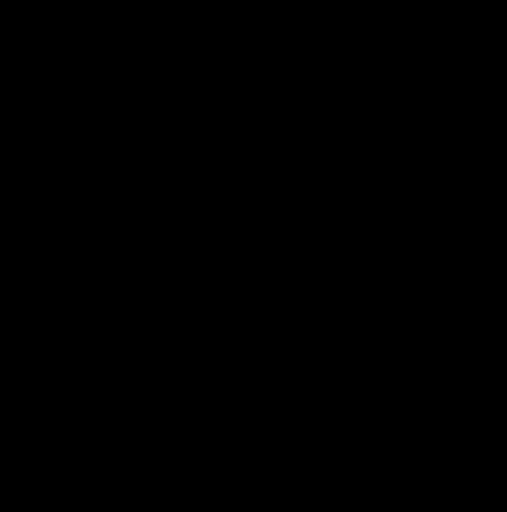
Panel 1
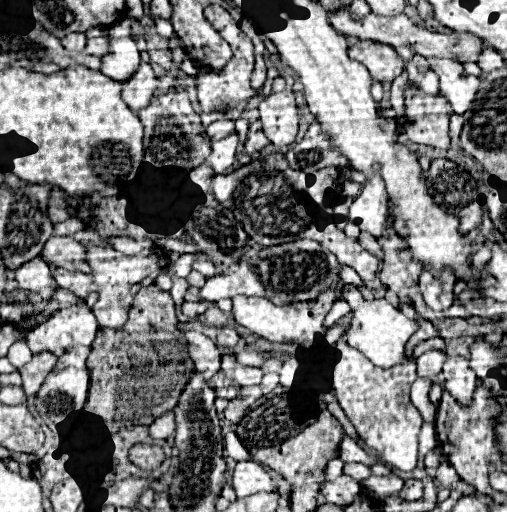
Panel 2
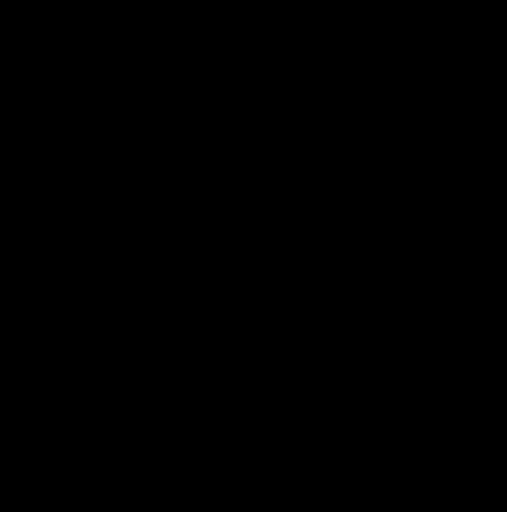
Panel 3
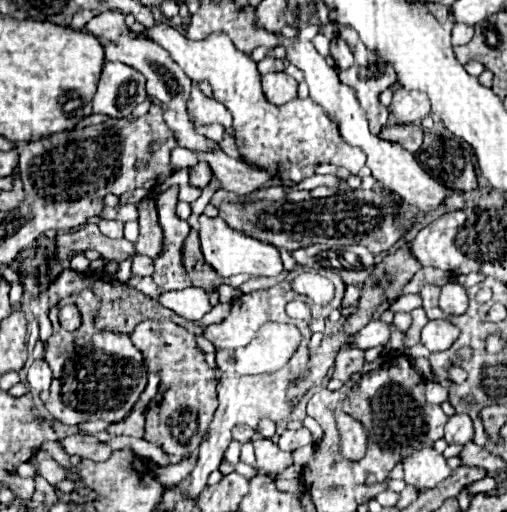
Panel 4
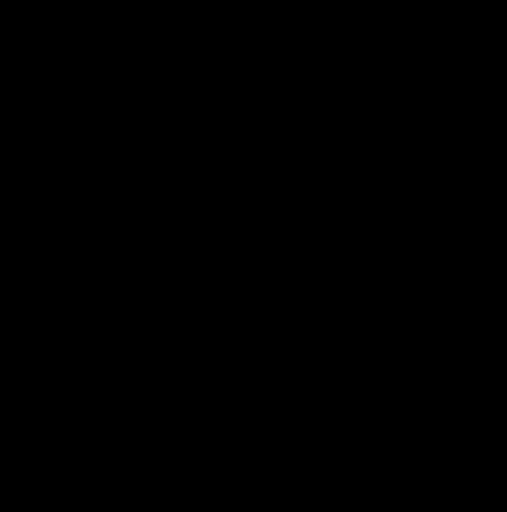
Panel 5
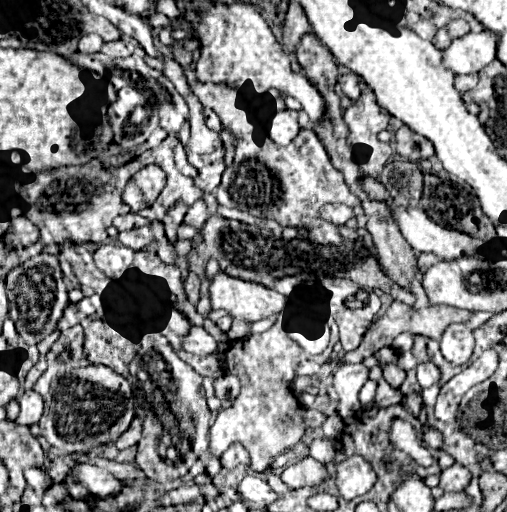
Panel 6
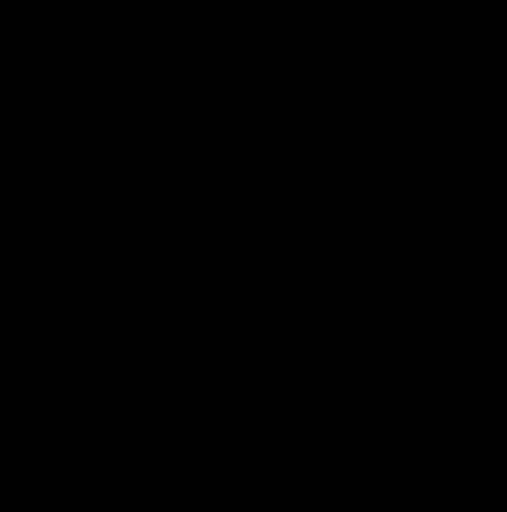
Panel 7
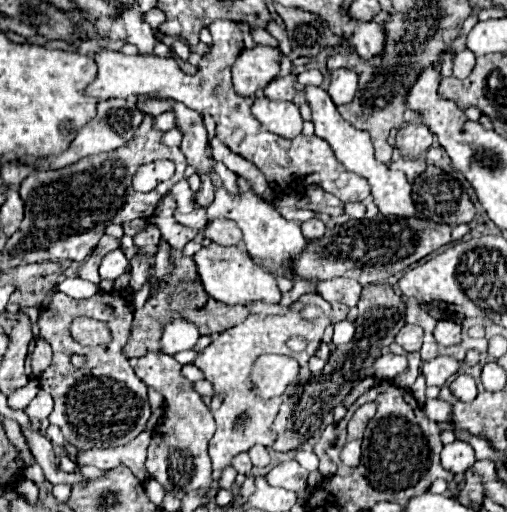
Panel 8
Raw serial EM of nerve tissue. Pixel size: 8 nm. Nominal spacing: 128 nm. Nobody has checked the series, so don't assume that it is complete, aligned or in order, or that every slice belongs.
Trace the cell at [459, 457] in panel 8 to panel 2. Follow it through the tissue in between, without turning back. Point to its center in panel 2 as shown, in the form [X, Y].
[469, 511]

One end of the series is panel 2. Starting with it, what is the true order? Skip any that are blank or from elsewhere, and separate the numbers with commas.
2, 6, 4, 8

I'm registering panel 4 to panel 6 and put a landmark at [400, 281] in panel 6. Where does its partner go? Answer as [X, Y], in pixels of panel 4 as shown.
[401, 241]

